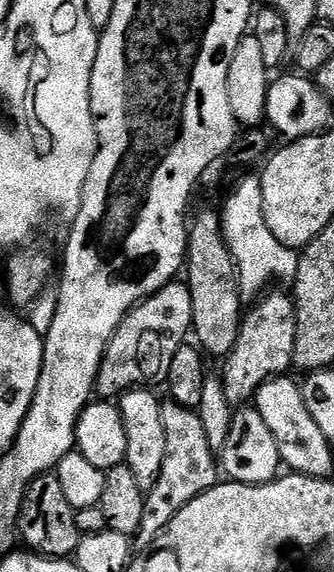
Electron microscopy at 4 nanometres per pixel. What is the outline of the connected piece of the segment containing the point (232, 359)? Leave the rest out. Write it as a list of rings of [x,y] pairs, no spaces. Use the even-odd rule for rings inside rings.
[[[287,292],[272,293],[261,296],[255,302],[252,310],[243,314],[240,330],[238,331],[238,343],[234,343],[234,351],[223,358],[224,370],[219,374],[226,391],[226,399],[234,407],[240,407],[255,398],[256,392],[263,387],[272,377],[285,376],[293,368],[294,339],[296,338],[296,302]]]

